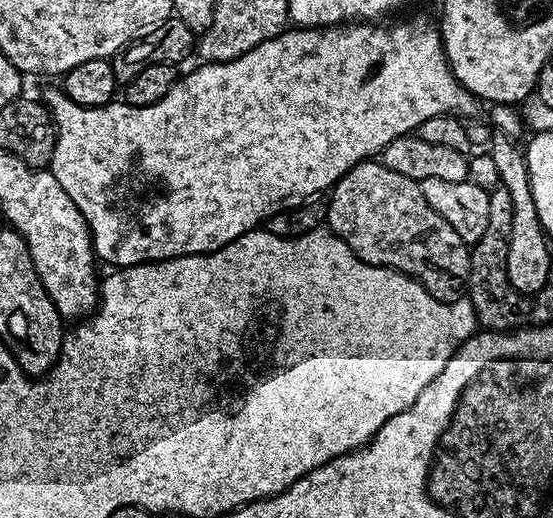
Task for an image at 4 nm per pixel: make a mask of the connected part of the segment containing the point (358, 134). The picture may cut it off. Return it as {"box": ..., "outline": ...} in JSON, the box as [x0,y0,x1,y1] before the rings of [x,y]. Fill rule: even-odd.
{"box":[42,18,478,268],"outline":[[[412,18],[408,22],[408,26],[404,22],[396,22],[393,26],[380,25],[384,24],[373,24],[368,20],[357,20],[351,24],[341,24],[339,26],[285,29],[284,33],[274,36],[254,48],[250,48],[250,52],[246,52],[234,60],[197,65],[197,70],[190,71],[185,78],[183,75],[174,84],[174,88],[170,88],[170,92],[166,92],[166,96],[162,96],[162,100],[158,100],[153,106],[129,106],[123,100],[113,100],[106,106],[83,106],[82,104],[74,104],[74,100],[70,100],[64,95],[63,89],[56,88],[56,90],[46,91],[42,95],[42,101],[48,107],[52,118],[56,122],[56,147],[54,148],[50,169],[58,180],[58,184],[62,184],[62,188],[66,188],[66,196],[70,196],[70,200],[74,200],[74,204],[82,212],[82,216],[88,225],[88,230],[92,234],[92,248],[96,252],[97,259],[101,263],[109,262],[109,267],[119,268],[122,266],[137,266],[143,262],[164,262],[167,258],[181,258],[187,254],[211,254],[214,250],[221,250],[227,242],[238,240],[238,236],[242,236],[246,232],[257,229],[261,224],[267,223],[268,219],[273,218],[278,212],[300,206],[302,203],[309,201],[313,196],[320,196],[320,193],[323,195],[325,192],[331,191],[332,187],[336,185],[336,181],[347,170],[354,168],[362,161],[375,159],[391,142],[411,135],[416,131],[418,124],[422,124],[422,120],[430,120],[430,116],[438,116],[439,114],[465,116],[464,114],[475,112],[478,99],[475,94],[470,93],[466,87],[460,85],[460,82],[454,76],[454,72],[448,64],[448,57],[444,54],[444,44],[440,41],[440,31],[433,23],[431,26],[424,18]]]}

